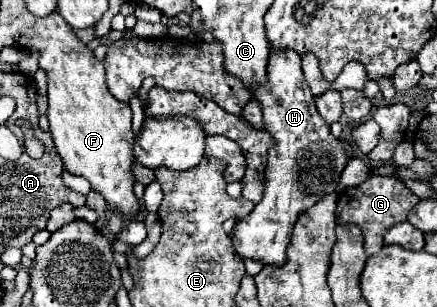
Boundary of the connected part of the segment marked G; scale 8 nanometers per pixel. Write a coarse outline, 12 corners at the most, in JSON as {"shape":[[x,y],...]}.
{"shape":[[394,177],[339,195],[337,225],[363,231],[367,257],[405,221],[417,195]]}

